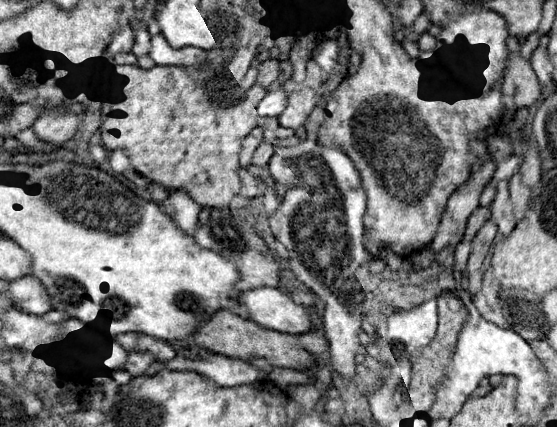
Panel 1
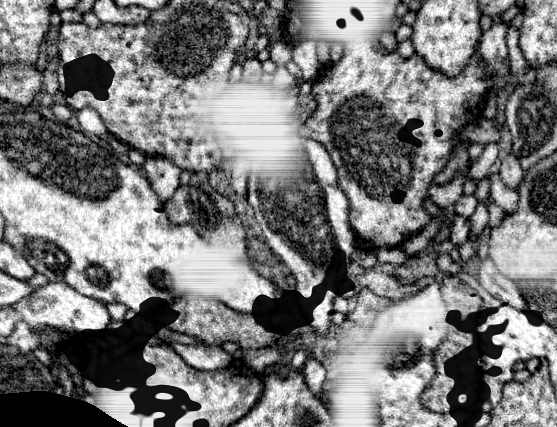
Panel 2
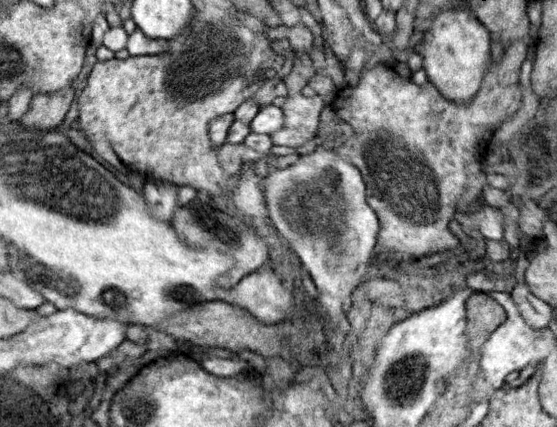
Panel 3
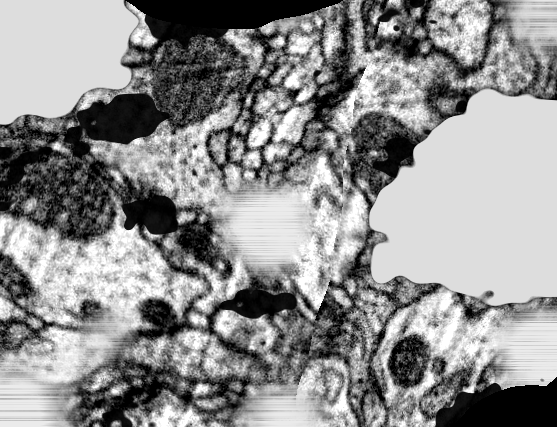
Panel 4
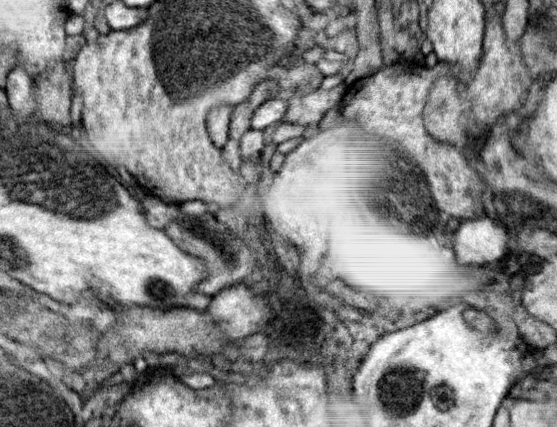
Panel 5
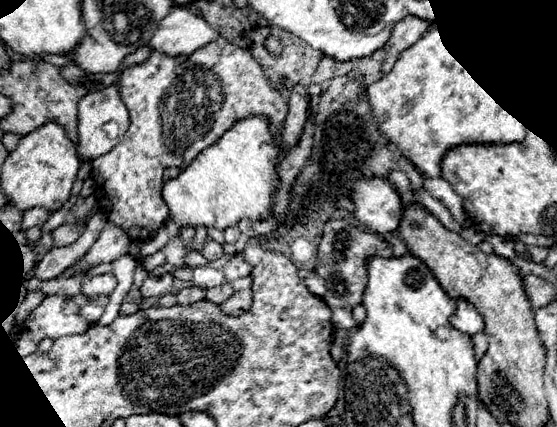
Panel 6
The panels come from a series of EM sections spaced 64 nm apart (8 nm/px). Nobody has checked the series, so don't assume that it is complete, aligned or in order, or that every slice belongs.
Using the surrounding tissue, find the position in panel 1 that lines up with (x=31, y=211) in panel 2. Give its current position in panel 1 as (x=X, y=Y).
(x=50, y=247)

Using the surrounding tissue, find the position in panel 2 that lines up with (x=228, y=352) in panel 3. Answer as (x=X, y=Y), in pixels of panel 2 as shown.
(x=207, y=345)

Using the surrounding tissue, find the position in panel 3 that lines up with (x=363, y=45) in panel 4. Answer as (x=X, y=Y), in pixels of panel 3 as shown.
(x=362, y=39)

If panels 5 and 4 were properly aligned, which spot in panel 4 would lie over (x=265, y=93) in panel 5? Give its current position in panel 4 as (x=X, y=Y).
(x=250, y=117)

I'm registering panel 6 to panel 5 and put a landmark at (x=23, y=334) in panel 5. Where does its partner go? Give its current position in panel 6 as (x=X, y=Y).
(x=522, y=365)

